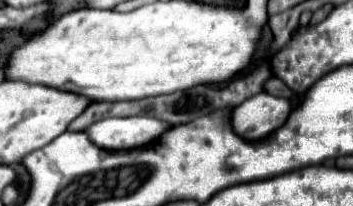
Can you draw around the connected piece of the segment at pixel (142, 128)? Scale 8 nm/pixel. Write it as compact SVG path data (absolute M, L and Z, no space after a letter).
M130 116L130 118L104 118L90 124L84 132L86 136L104 150L130 150L144 146L156 140L162 130L168 130L170 124L156 122L148 116Z

